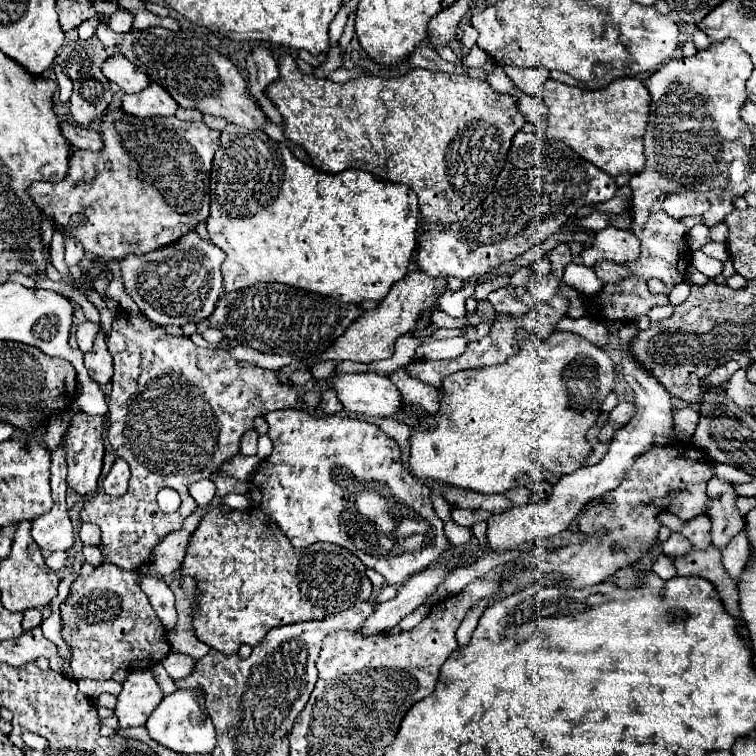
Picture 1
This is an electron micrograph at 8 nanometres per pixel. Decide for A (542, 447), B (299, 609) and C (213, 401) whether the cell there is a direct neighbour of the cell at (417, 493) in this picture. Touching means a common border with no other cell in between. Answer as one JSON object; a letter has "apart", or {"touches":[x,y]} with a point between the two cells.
{"A":{"touches":[416,478]},"B":{"touches":[310,545]},"C":{"touches":[279,409]}}

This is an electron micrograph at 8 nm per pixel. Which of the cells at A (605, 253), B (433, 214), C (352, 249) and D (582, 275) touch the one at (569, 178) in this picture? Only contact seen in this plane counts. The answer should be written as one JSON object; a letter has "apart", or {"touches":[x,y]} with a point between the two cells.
{"A":"apart","B":{"touches":[485,196]},"C":{"touches":[416,247]},"D":"apart"}

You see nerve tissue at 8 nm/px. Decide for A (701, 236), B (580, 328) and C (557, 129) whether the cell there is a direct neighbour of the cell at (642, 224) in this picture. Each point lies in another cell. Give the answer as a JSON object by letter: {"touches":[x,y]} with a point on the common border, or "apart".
{"A":{"touches":[699,224]},"B":{"touches":[594,317]},"C":{"touches":[646,129]}}

